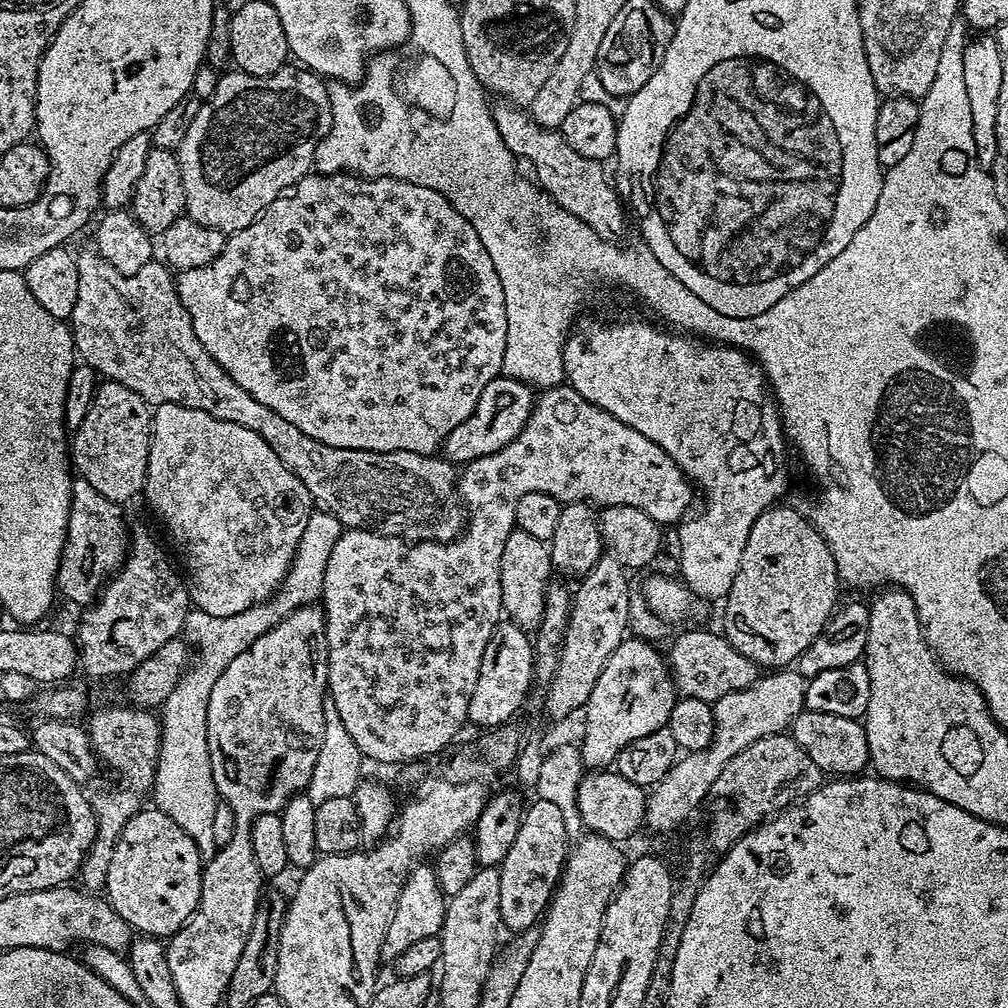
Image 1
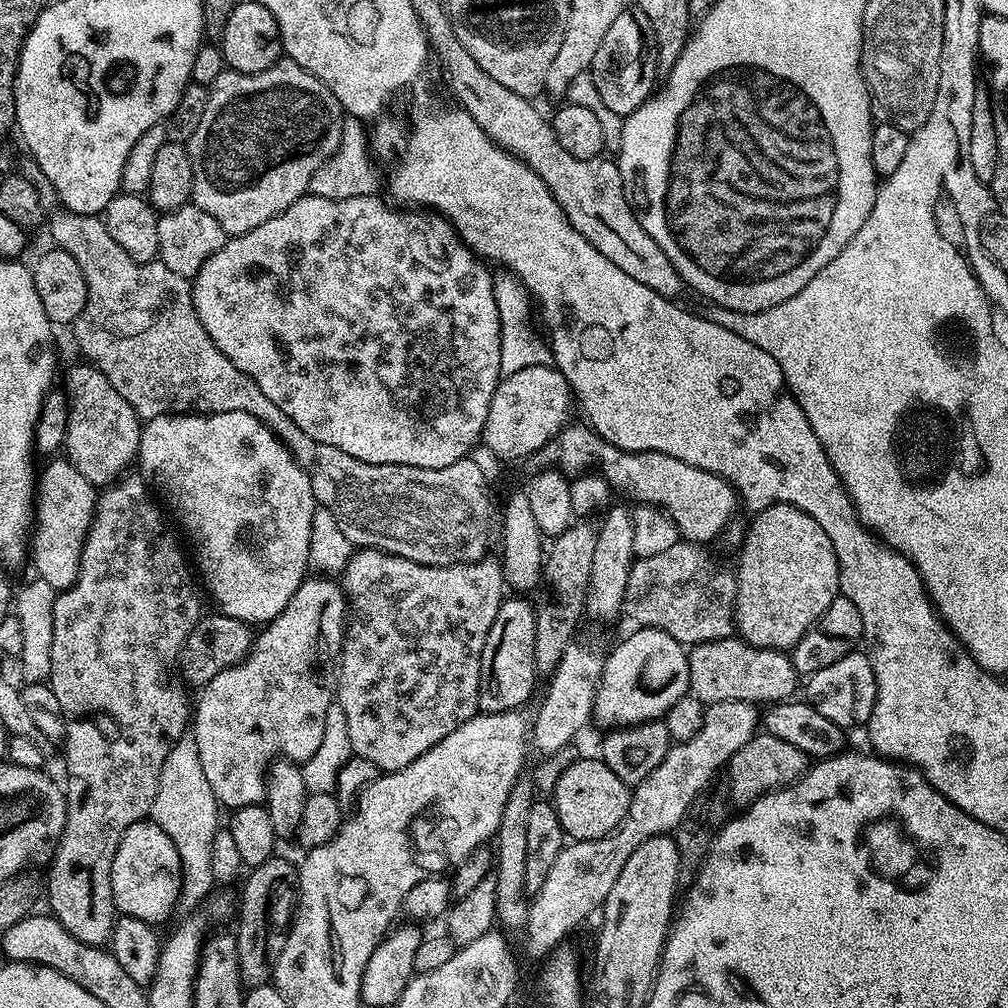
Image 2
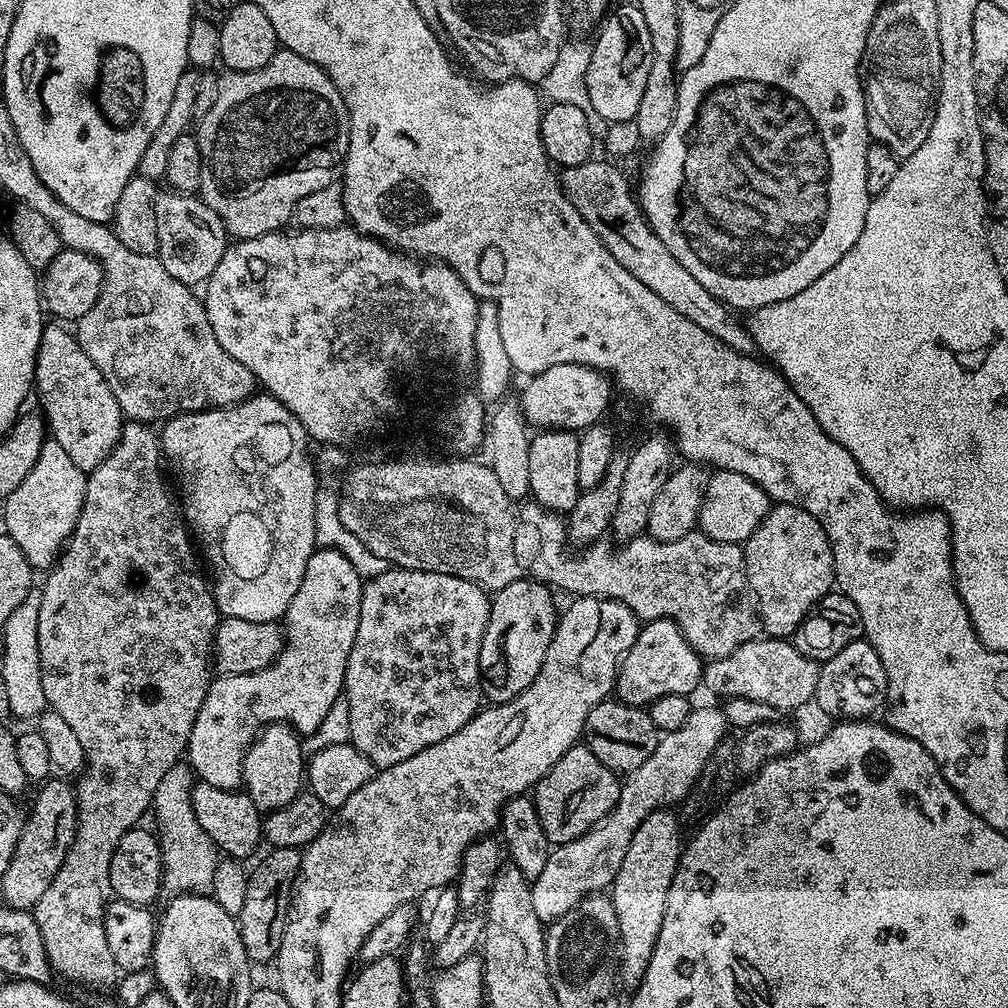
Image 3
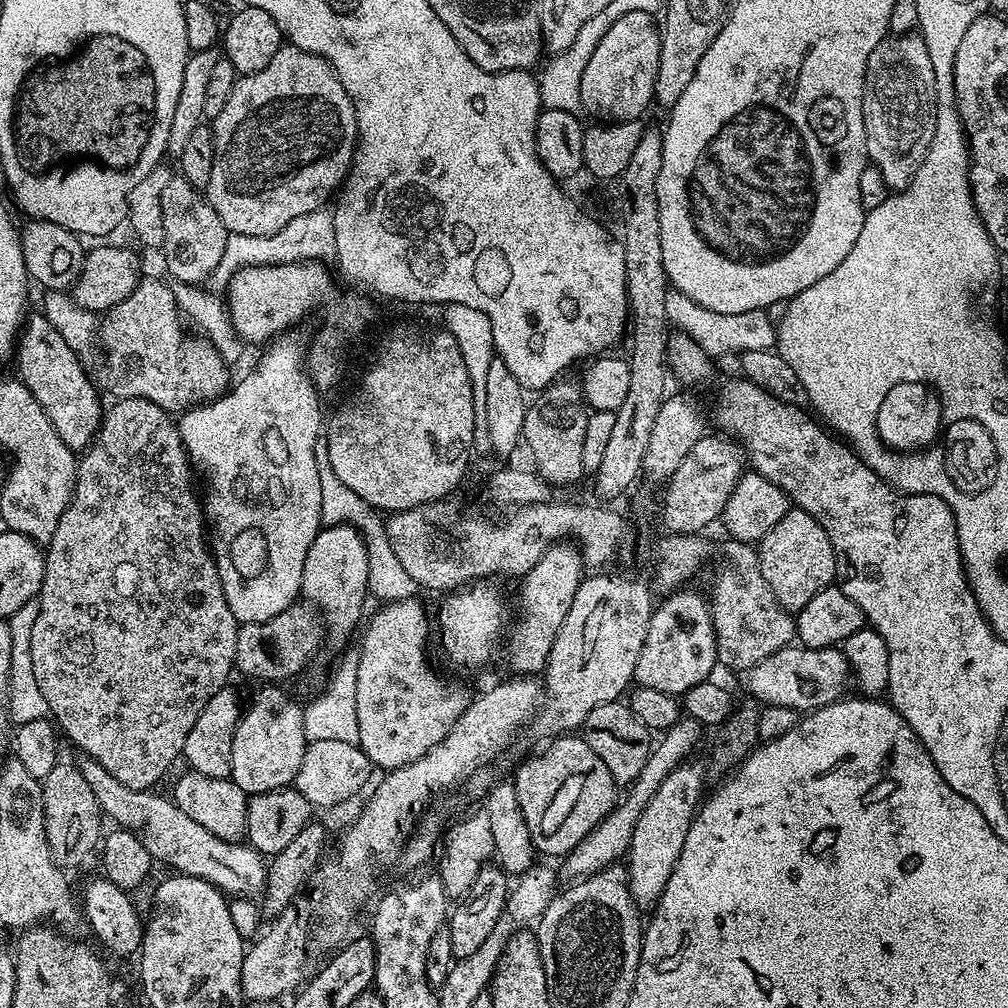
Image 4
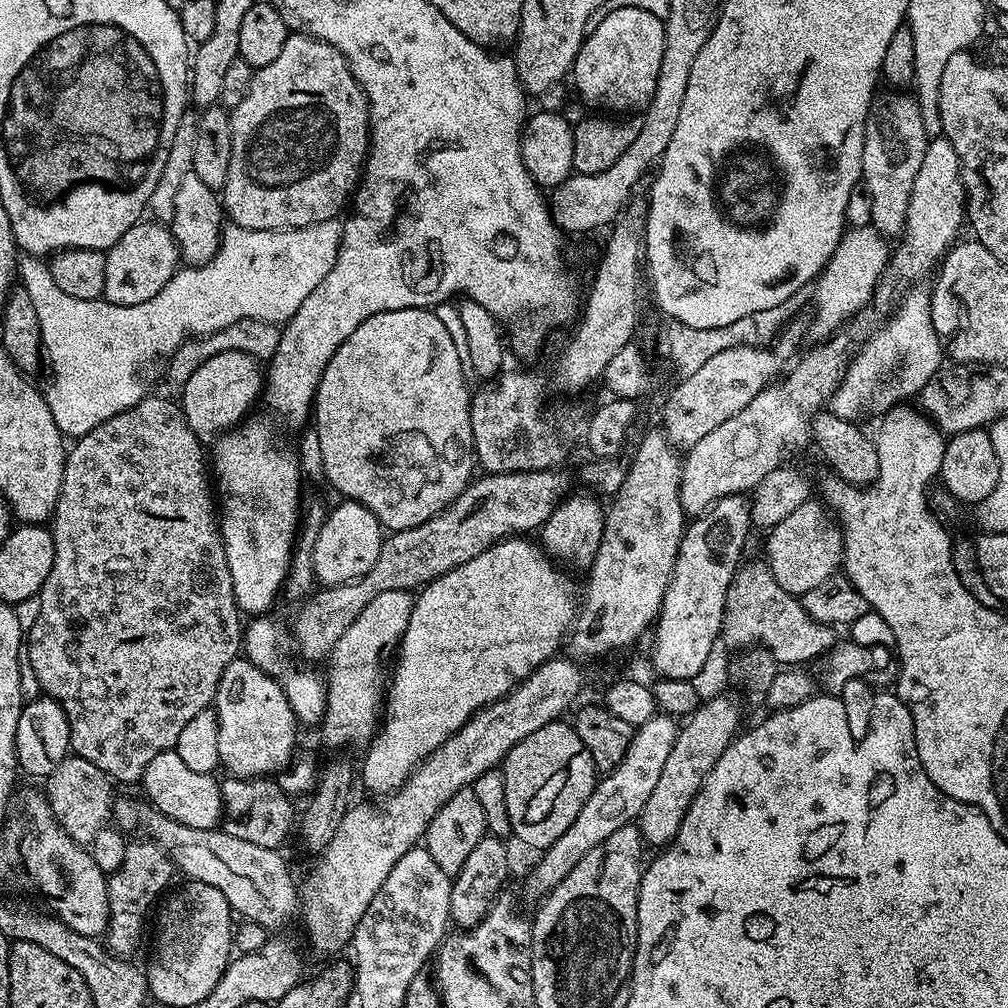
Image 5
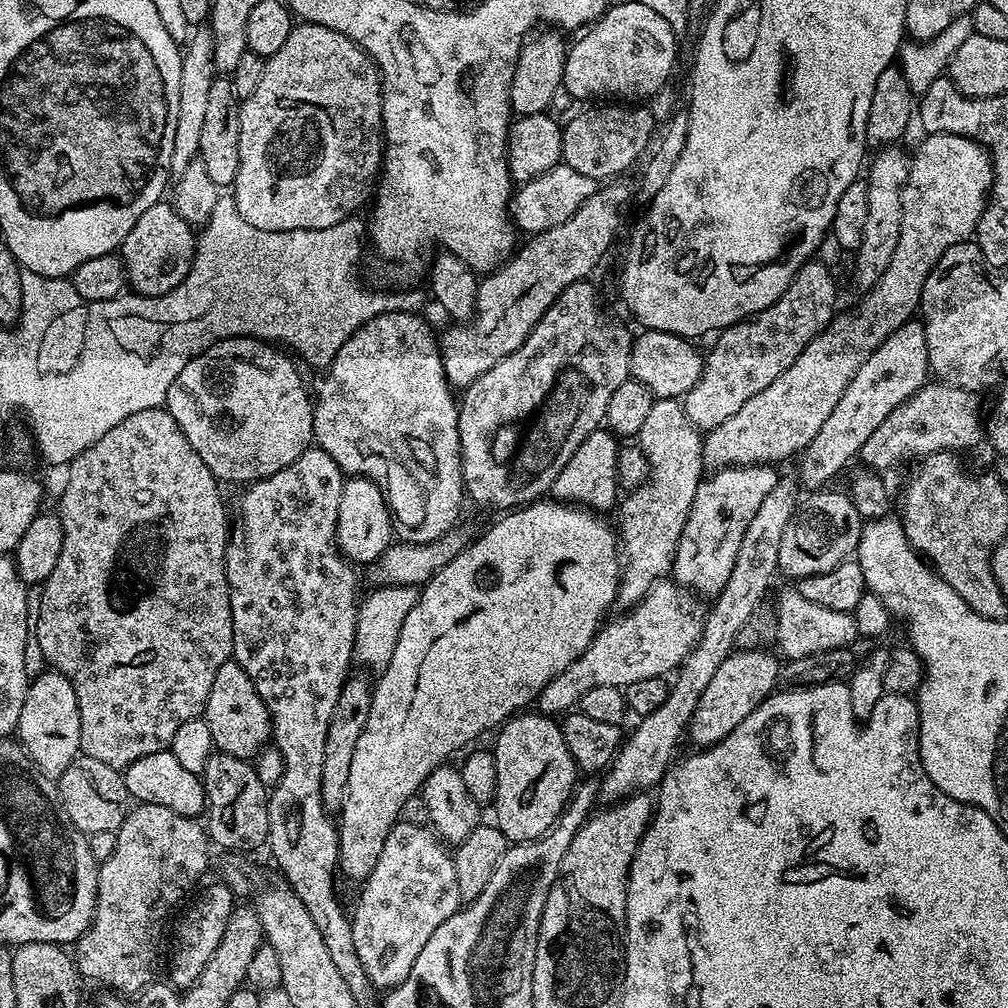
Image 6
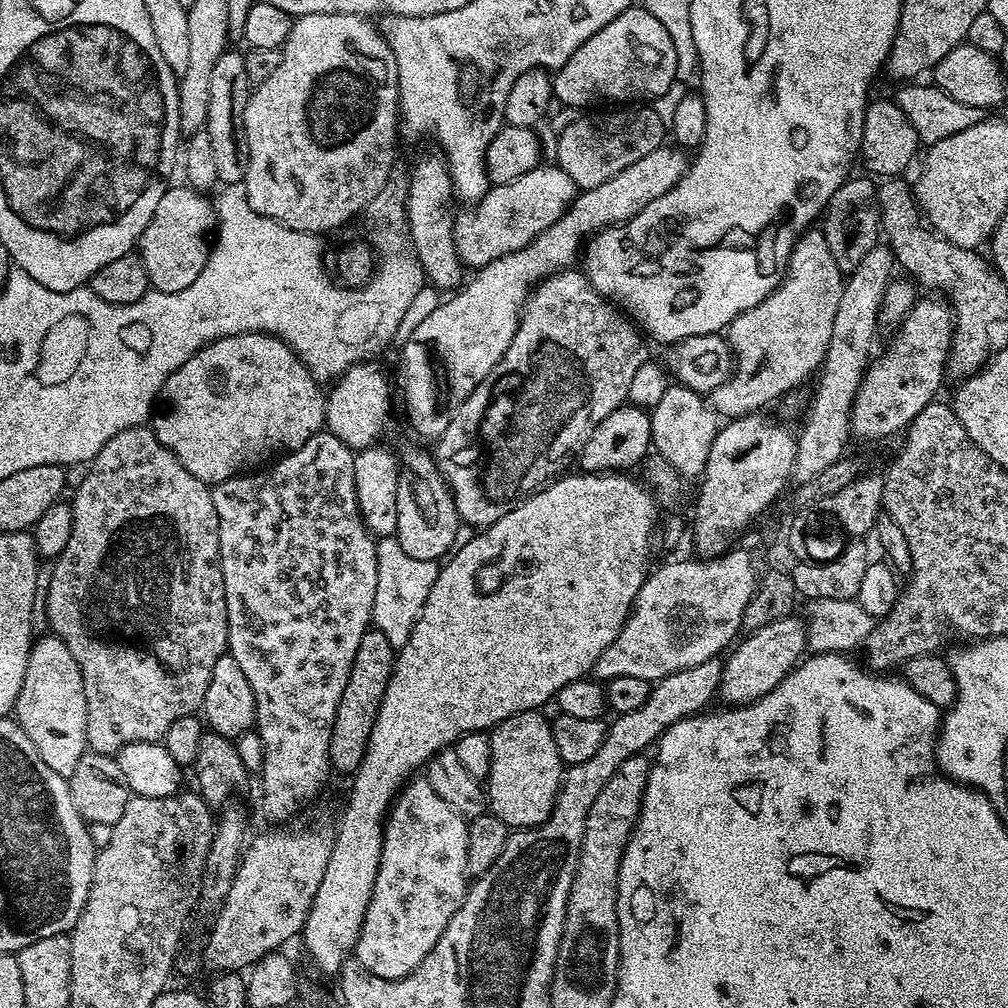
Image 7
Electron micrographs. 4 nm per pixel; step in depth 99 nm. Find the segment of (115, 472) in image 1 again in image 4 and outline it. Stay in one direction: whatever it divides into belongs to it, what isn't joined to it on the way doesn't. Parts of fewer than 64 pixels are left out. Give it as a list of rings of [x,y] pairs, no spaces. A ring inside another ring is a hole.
[[[42,314],[29,315],[22,325],[18,343],[14,349],[16,360],[15,375],[38,398],[46,418],[58,430],[58,438],[66,442],[73,452],[80,454],[96,439],[102,419],[102,404],[100,396],[92,389],[90,381],[84,377],[80,369],[77,353],[66,346],[62,334],[54,330],[54,326]]]

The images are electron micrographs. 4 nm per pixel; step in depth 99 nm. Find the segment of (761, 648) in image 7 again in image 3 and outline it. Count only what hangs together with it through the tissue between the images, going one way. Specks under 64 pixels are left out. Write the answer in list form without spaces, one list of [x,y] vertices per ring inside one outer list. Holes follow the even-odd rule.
[[[661,810],[659,812],[655,812],[654,814],[650,814],[650,818],[646,818],[642,822],[642,826],[638,826],[638,830],[634,830],[634,838],[630,838],[630,847],[626,850],[626,858],[622,858],[622,866],[618,866],[618,874],[616,875],[616,877],[613,878],[612,883],[610,885],[610,895],[612,897],[612,905],[614,906],[614,914],[618,914],[618,930],[620,931],[619,937],[618,937],[618,980],[619,980],[619,983],[621,985],[623,985],[623,987],[624,987],[624,984],[625,984],[625,986],[628,987],[628,990],[635,990],[638,987],[638,985],[642,982],[642,978],[646,974],[646,966],[650,962],[650,954],[654,954],[654,946],[658,942],[658,930],[662,926],[662,918],[666,914],[666,898],[670,894],[670,882],[674,882],[674,874],[676,873],[676,867],[680,865],[680,857],[682,855],[682,840],[681,840],[681,844],[680,844],[680,824],[681,824],[681,821],[678,819],[678,816],[677,816],[678,821],[676,821],[676,816],[672,812],[675,812],[675,811]]]

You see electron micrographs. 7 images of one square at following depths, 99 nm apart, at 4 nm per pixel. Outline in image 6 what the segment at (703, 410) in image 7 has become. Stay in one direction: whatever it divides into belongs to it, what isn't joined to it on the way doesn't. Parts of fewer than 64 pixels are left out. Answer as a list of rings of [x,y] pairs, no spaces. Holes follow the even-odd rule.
[[[653,399],[650,415],[642,426],[638,437],[640,448],[650,462],[652,472],[648,480],[640,488],[627,493],[619,501],[620,528],[618,524],[618,544],[622,549],[622,571],[620,574],[620,591],[618,604],[627,610],[643,598],[655,584],[667,577],[672,570],[672,563],[682,538],[682,526],[686,526],[686,518],[690,514],[690,506],[694,502],[694,494],[706,472],[704,463],[704,436],[699,428],[686,418],[684,405],[680,400]]]

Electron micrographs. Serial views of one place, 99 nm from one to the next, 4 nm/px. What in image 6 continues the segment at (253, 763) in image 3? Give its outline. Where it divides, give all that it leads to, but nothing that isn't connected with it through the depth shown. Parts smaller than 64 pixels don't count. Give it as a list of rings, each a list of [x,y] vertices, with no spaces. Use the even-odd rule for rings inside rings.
[[[235,662],[218,669],[214,686],[210,686],[210,698],[206,702],[202,719],[210,726],[213,745],[219,751],[251,761],[272,740],[272,719],[262,698],[256,693],[254,682]]]

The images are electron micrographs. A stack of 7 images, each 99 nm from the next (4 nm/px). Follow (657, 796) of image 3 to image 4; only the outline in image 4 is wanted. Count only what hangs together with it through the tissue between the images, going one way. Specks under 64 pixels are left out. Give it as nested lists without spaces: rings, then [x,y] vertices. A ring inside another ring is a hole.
[[[682,718],[673,728],[669,728],[655,741],[651,754],[646,758],[646,766],[642,766],[642,774],[638,774],[638,778],[625,791],[628,793],[625,796],[623,793],[622,799],[601,820],[598,827],[574,851],[563,857],[564,872],[566,875],[572,876],[568,878],[592,876],[596,872],[601,872],[606,866],[617,863],[627,853],[630,838],[634,834],[634,826],[638,822],[638,818],[642,818],[642,810],[646,810],[646,802],[650,802],[650,798],[654,798],[654,790],[658,790],[658,786],[662,786],[662,782],[666,782],[668,775],[680,763],[691,757],[688,755],[700,744],[700,732],[702,732],[702,726],[697,720]]]

